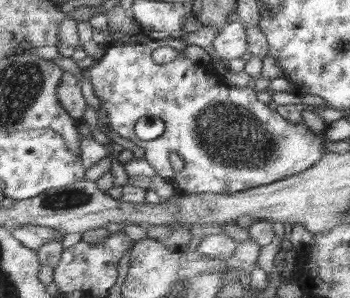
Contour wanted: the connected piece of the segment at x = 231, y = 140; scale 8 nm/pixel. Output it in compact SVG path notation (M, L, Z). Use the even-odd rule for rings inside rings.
M169 36L164 40L149 39L149 44L138 44L132 40L115 41L107 47L103 59L86 70L93 92L105 104L112 130L143 148L145 158L155 166L157 174L170 181L176 191L185 195L235 194L299 174L325 158L325 139L329 139L325 130L321 134L315 134L306 124L285 120L277 110L269 108L268 104L257 98L255 89L226 85L222 76L209 64L193 62L183 54L187 45L183 39ZM162 46L175 49L178 56L168 63L157 64L153 60L153 50ZM143 116L157 116L164 121L165 130L160 137L145 141L135 136L135 124ZM171 152L176 152L184 161L180 174L173 170L169 162Z

